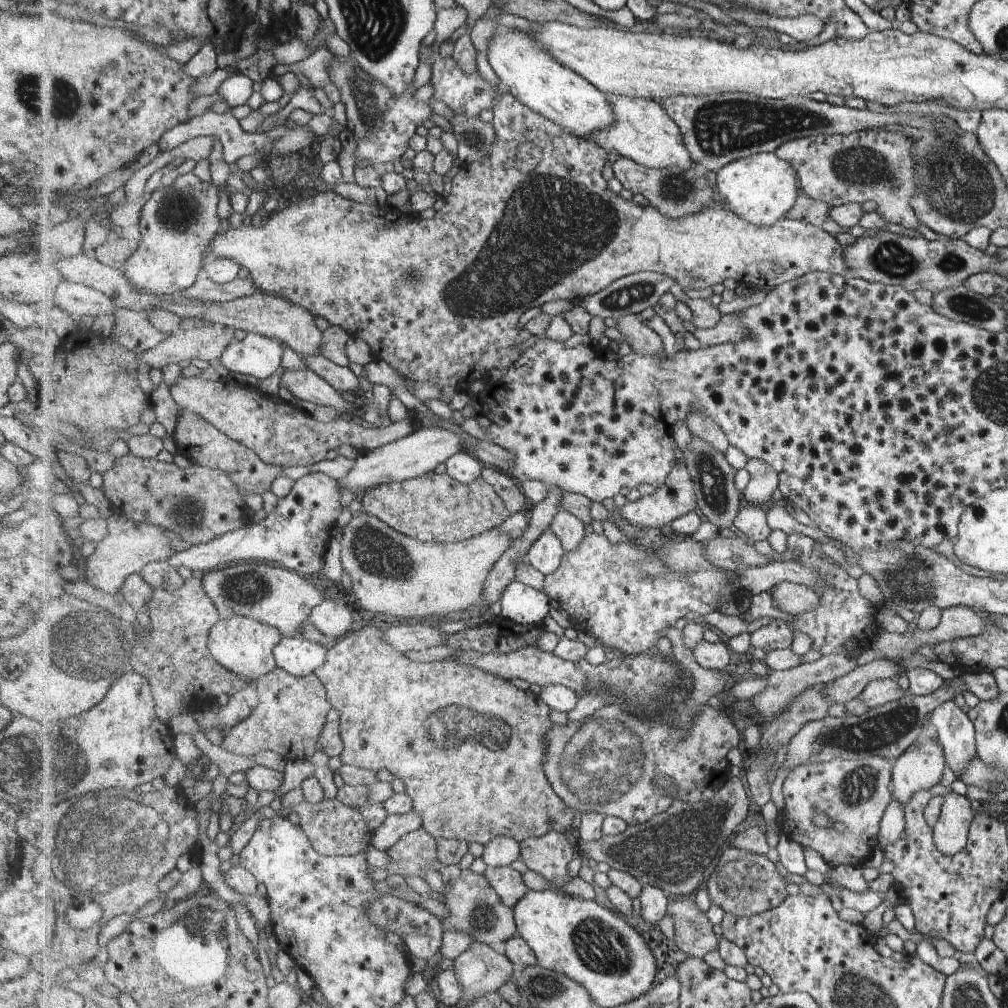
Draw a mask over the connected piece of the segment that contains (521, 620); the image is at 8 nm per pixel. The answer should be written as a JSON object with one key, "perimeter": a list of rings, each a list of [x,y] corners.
{"perimeter":[[[514,581],[505,588],[501,596],[501,620],[516,625],[537,625],[551,612],[553,606],[550,597],[545,593],[523,582]]]}

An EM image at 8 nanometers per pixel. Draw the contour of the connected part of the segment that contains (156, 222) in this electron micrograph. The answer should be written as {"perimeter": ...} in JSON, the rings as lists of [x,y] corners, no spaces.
{"perimeter":[[[192,171],[185,175],[178,176],[173,186],[159,186],[155,189],[151,197],[142,208],[142,218],[140,220],[142,241],[139,248],[135,250],[131,258],[127,260],[125,268],[121,270],[122,279],[132,282],[134,288],[152,289],[160,295],[179,295],[187,288],[195,285],[195,282],[203,275],[205,267],[205,252],[211,246],[219,234],[219,212],[217,206],[221,202],[219,196],[221,188],[217,188],[211,182],[203,182],[197,174]]]}

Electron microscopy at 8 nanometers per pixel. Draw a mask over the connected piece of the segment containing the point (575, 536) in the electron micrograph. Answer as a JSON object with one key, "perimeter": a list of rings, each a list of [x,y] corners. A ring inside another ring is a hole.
{"perimeter":[[[561,509],[555,516],[550,530],[561,540],[566,553],[577,550],[583,544],[583,540],[587,538],[587,532],[585,532],[587,528],[585,528],[585,525],[586,522],[581,521],[571,512]]]}

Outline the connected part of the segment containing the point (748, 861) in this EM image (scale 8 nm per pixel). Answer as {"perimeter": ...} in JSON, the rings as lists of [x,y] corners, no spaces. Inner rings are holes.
{"perimeter":[[[734,846],[723,853],[705,884],[712,903],[723,906],[728,914],[740,915],[741,918],[753,918],[778,908],[789,897],[785,886],[783,876],[775,870],[775,864],[769,862],[767,856],[751,854]]]}

